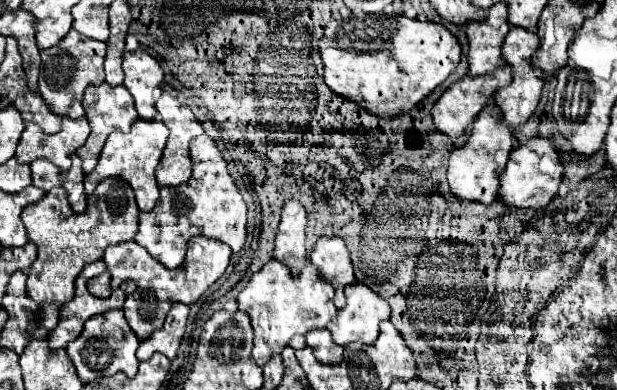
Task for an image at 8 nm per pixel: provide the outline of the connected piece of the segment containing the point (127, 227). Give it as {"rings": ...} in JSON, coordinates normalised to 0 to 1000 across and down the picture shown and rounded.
{"rings":[[[169,459],[156,479],[156,490],[143,505],[143,531],[130,551],[120,551],[120,541],[113,541],[113,526],[107,521],[107,500],[100,500],[100,479],[97,485],[88,479],[88,490],[75,495],[62,521],[39,531],[32,562],[42,582],[49,618],[62,633],[62,659],[45,700],[42,756],[49,756],[49,767],[55,767],[58,777],[94,777],[94,782],[110,777],[120,762],[120,721],[126,700],[136,690],[136,679],[165,664],[169,659],[165,649],[175,628],[217,613],[217,592],[224,592],[224,551],[227,541],[217,510],[217,490],[211,490],[211,474],[198,469],[198,459]]]}

